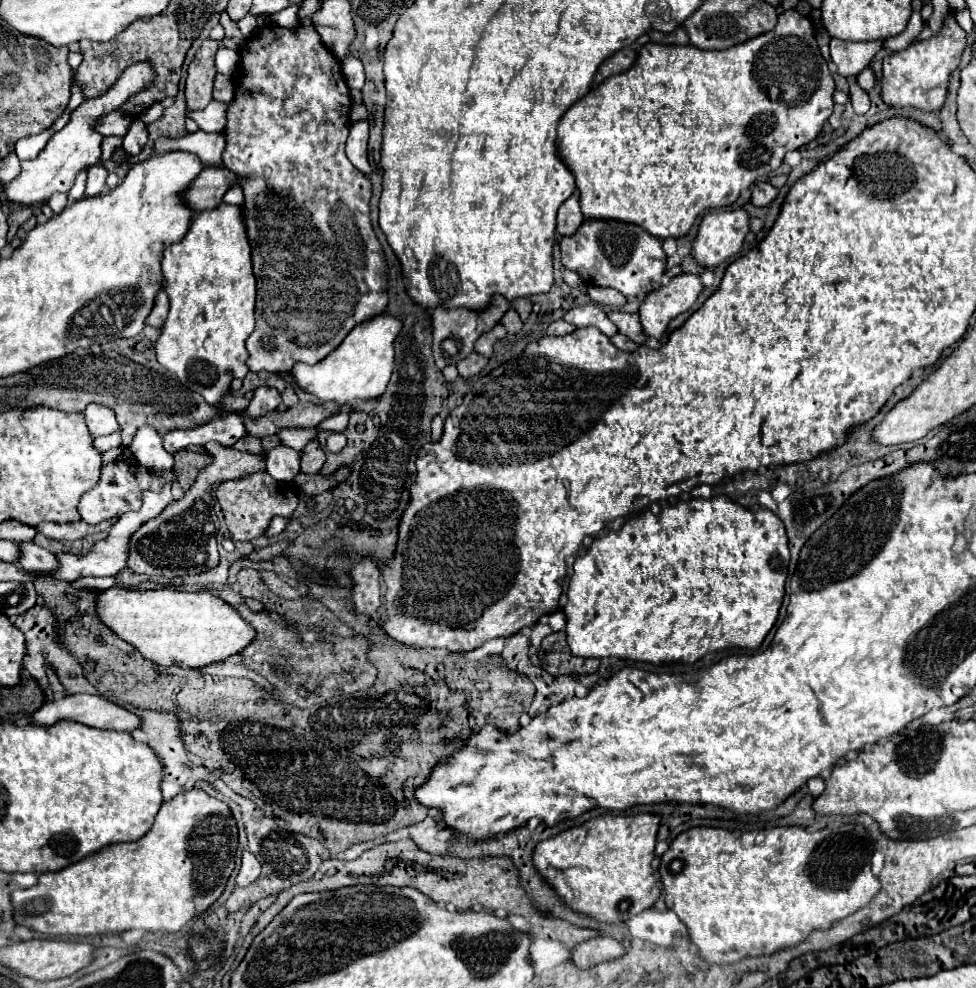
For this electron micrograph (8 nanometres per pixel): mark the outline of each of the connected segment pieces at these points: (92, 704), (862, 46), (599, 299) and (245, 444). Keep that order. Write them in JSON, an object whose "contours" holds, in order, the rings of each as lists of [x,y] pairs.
{"contours":[[[[70,694],[60,700],[46,702],[30,716],[28,722],[38,726],[52,726],[60,720],[74,720],[92,728],[124,732],[134,730],[136,724],[140,724],[138,716],[126,708],[92,694]]],[[[830,40],[830,58],[836,66],[836,72],[844,78],[858,76],[874,58],[874,54],[882,48],[880,40],[872,42],[846,42],[846,40]]],[[[588,286],[588,296],[592,298],[592,302],[600,304],[600,306],[612,306],[612,308],[622,308],[626,298],[614,290],[614,288],[602,288],[602,286]]],[[[246,434],[244,438],[240,438],[240,442],[236,442],[234,448],[238,448],[238,450],[250,450],[250,452],[260,452],[262,450],[260,448],[260,438],[254,438],[250,434]]]]}

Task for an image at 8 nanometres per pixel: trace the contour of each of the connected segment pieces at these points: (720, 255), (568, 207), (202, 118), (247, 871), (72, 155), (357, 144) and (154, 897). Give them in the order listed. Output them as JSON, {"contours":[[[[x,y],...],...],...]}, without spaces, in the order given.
{"contours":[[[[746,210],[708,212],[694,240],[694,256],[706,268],[716,268],[726,258],[740,252],[746,234],[750,232],[750,216]]],[[[574,192],[558,210],[558,234],[572,236],[582,226],[582,222],[584,222],[584,216],[580,212],[580,202]]],[[[212,100],[202,112],[188,112],[188,118],[192,118],[204,132],[222,132],[226,120],[226,106],[228,104],[218,104],[216,100]]],[[[248,850],[242,852],[242,866],[236,876],[238,886],[250,886],[260,876],[260,862]]],[[[138,62],[138,64],[132,64],[128,66],[120,78],[116,80],[116,84],[102,96],[96,96],[96,98],[88,98],[84,100],[76,110],[72,110],[70,114],[70,120],[68,124],[56,132],[46,148],[38,154],[38,158],[34,160],[24,160],[20,166],[20,174],[10,180],[10,182],[2,182],[2,192],[4,196],[14,202],[14,204],[20,204],[20,206],[32,206],[36,202],[42,202],[42,200],[48,200],[52,194],[56,192],[62,192],[66,194],[72,186],[74,186],[74,180],[76,176],[94,166],[98,160],[100,160],[100,142],[102,142],[102,134],[96,132],[96,124],[100,122],[102,116],[114,112],[116,108],[120,108],[130,96],[142,92],[144,88],[148,88],[150,84],[154,82],[154,72],[152,72],[152,64],[148,62]]],[[[354,122],[350,126],[350,136],[346,142],[346,156],[348,160],[362,172],[370,174],[370,164],[368,164],[368,122]]],[[[188,790],[178,794],[176,798],[172,798],[168,804],[162,804],[154,826],[150,828],[150,832],[146,836],[142,836],[136,842],[128,842],[128,844],[112,844],[108,848],[102,848],[86,858],[82,858],[76,864],[70,864],[58,872],[44,872],[38,876],[38,882],[32,888],[26,890],[16,890],[10,894],[12,898],[12,916],[16,924],[28,926],[34,932],[46,934],[46,936],[92,936],[92,934],[120,934],[124,930],[132,930],[132,928],[140,928],[140,930],[148,930],[148,932],[168,932],[174,934],[178,932],[190,918],[194,918],[196,914],[204,912],[212,902],[218,900],[218,896],[224,892],[224,886],[234,870],[234,854],[236,854],[236,846],[238,846],[238,830],[236,830],[236,820],[230,816],[230,808],[222,802],[216,800],[212,796],[208,796],[202,790]]]]}

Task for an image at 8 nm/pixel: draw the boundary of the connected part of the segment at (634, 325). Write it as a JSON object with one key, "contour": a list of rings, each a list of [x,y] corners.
{"contour":[[[614,310],[608,314],[610,320],[618,326],[618,332],[628,336],[630,340],[634,340],[636,344],[646,344],[646,334],[642,330],[642,324],[640,324],[640,318],[638,314],[628,314],[628,312],[620,312],[620,310]]]}

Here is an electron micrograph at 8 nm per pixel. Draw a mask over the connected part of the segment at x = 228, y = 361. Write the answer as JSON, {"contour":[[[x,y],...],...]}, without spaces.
{"contour":[[[220,204],[210,212],[196,214],[188,234],[178,244],[164,250],[162,274],[166,280],[166,292],[170,296],[170,312],[154,344],[156,358],[164,368],[174,372],[186,388],[204,396],[208,404],[220,402],[220,398],[230,390],[230,382],[234,378],[242,380],[248,374],[248,350],[244,342],[254,328],[256,294],[256,278],[252,276],[250,264],[250,244],[244,236],[244,224],[240,224],[240,208],[230,204]]]}

